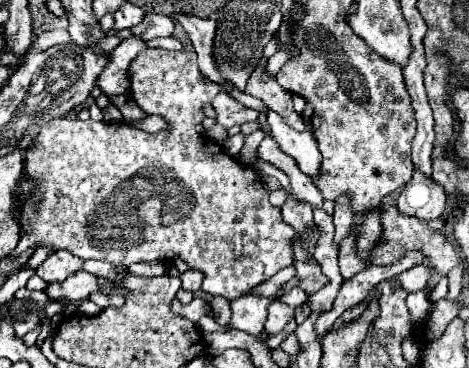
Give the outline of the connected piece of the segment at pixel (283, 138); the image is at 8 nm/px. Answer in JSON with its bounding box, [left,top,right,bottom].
[267,110,321,176]

